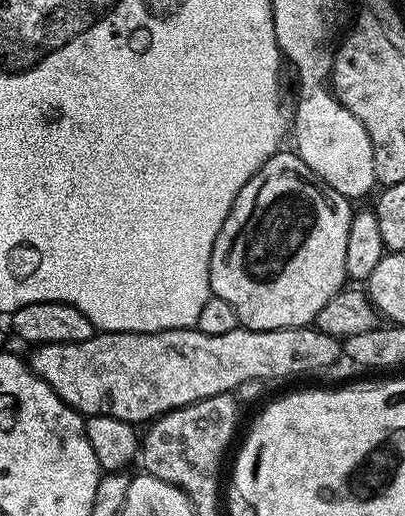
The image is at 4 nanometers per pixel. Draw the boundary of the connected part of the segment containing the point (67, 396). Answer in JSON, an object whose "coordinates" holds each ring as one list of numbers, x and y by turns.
{"coordinates":[[241,325,233,329,233,333,214,337,189,327,149,333,104,331,89,337,89,341,44,343,32,351,35,352,29,355,31,368,35,370,37,377,47,382,53,393,57,393,57,397,61,397,61,401,65,401,65,405,69,405,84,417,104,415,136,425,154,421,167,411,196,403,205,397,235,393,238,386,248,380,261,378,273,381,283,379,286,375,303,375,306,371,331,367,341,359,340,340,321,333,314,325,268,331,250,331]]}

